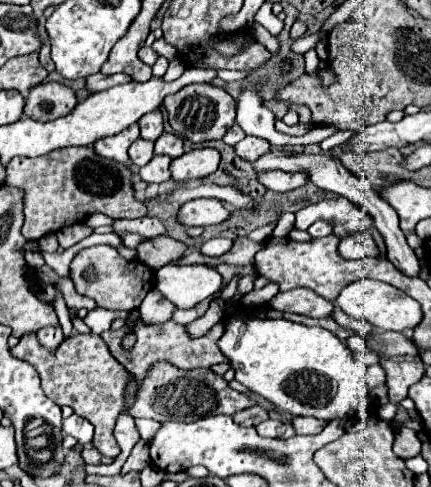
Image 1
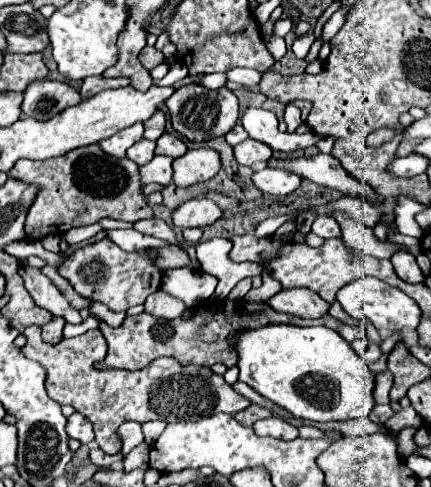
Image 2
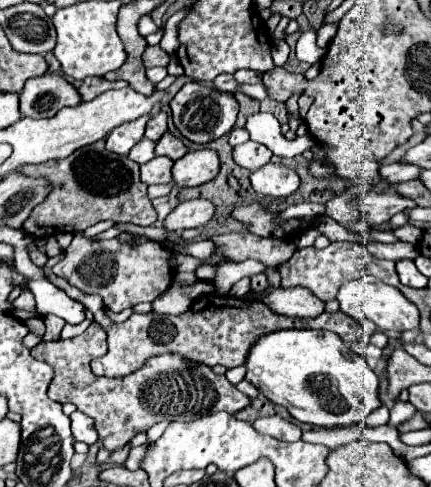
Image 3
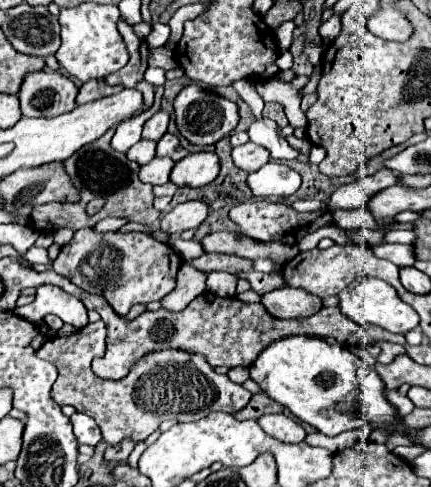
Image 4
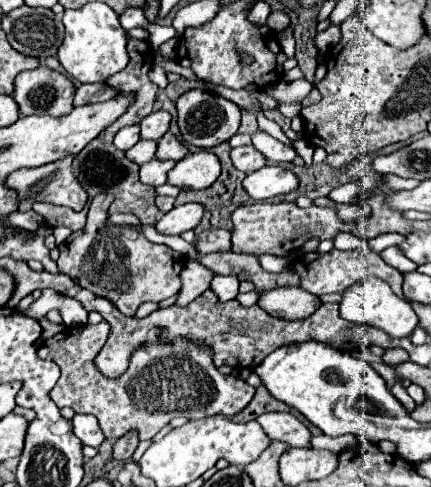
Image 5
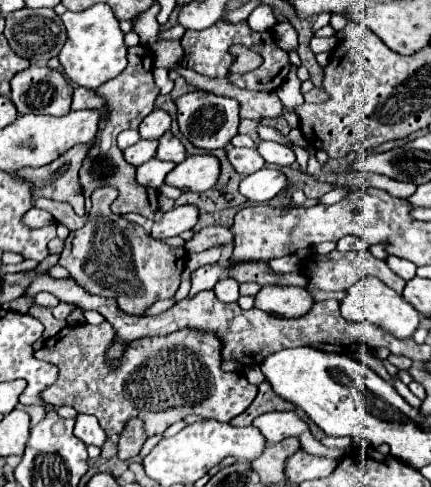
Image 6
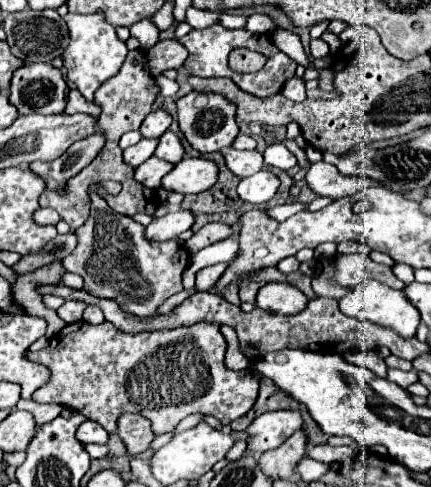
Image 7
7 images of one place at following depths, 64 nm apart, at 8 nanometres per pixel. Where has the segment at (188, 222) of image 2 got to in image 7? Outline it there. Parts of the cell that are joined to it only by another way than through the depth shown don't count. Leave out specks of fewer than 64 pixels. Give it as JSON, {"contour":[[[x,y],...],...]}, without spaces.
{"contour":[[[172,210],[162,218],[154,218],[148,226],[144,236],[154,242],[176,240],[182,232],[186,232],[194,224],[194,216],[188,210]]]}

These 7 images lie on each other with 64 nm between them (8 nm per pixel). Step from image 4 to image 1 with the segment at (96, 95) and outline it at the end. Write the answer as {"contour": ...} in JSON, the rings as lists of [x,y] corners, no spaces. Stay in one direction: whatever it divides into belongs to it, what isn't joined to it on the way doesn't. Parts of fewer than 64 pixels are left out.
{"contour":[[[92,74],[86,78],[86,90],[92,94],[92,92],[100,92],[100,90],[108,90],[112,86],[118,86],[118,84],[126,84],[130,82],[132,78],[130,76],[124,76],[124,74],[114,74],[114,76],[104,76],[104,74]]]}

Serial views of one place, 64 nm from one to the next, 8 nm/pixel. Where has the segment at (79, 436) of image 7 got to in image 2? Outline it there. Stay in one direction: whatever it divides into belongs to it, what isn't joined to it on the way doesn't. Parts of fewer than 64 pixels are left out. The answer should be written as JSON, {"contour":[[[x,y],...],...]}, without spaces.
{"contour":[[[74,412],[70,418],[68,418],[68,436],[74,438],[74,440],[80,440],[82,444],[88,444],[94,440],[94,432],[92,432],[92,422],[88,422],[86,416],[82,416],[80,412]]]}

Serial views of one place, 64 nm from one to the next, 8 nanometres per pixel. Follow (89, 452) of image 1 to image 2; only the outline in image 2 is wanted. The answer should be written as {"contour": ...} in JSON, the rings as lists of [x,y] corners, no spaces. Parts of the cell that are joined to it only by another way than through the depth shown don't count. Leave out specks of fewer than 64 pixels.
{"contour":[[[94,448],[94,450],[90,450],[90,458],[92,458],[92,462],[98,464],[98,466],[112,466],[114,462],[122,462],[124,456],[122,456],[122,452],[114,454],[114,456],[108,456],[108,454],[100,452],[100,448]]]}

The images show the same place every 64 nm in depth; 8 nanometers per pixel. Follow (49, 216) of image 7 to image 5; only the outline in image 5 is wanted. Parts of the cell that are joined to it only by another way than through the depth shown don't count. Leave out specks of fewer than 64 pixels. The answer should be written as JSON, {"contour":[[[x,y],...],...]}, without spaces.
{"contour":[[[28,210],[28,212],[14,212],[10,218],[8,218],[10,224],[14,226],[20,226],[24,230],[30,230],[30,232],[36,232],[42,224],[44,224],[44,218],[34,212],[34,210]]]}

